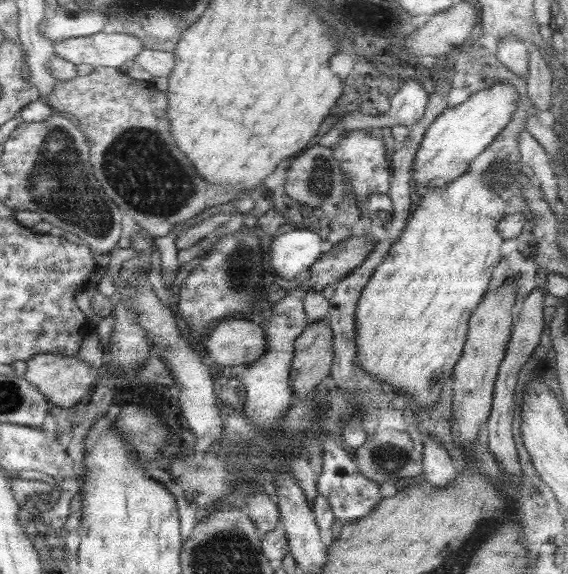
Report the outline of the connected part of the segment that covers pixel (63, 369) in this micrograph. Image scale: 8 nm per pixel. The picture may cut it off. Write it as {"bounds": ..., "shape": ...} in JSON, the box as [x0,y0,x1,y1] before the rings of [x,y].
{"bounds":[23,354,99,409],"shape":[[[40,354],[31,357],[25,365],[23,377],[47,398],[51,406],[59,405],[62,408],[72,409],[79,404],[87,393],[91,393],[99,378],[91,375],[92,367],[78,356]]]}

